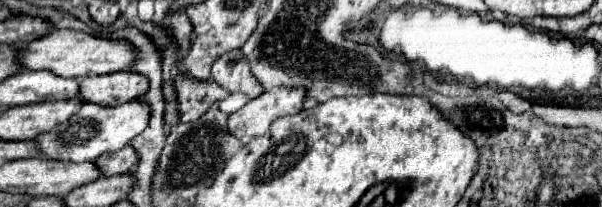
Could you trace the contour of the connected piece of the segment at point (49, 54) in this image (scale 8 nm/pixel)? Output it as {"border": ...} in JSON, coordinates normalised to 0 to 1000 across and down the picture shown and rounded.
{"border":[[[85,145],[78,174],[55,193],[38,251],[32,300],[45,338],[85,338],[108,377],[148,377],[161,357],[188,357],[198,338],[214,338],[228,300],[228,232],[208,193],[164,184],[131,145]]]}

